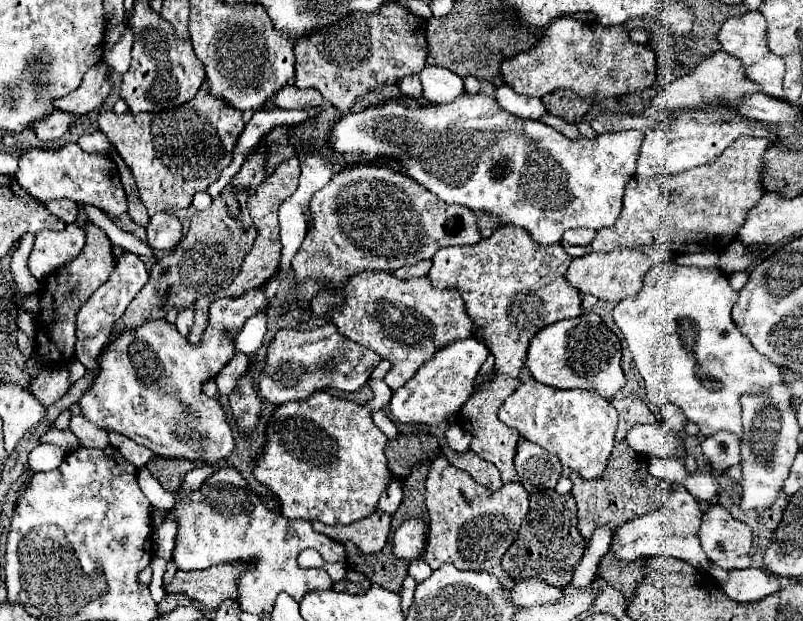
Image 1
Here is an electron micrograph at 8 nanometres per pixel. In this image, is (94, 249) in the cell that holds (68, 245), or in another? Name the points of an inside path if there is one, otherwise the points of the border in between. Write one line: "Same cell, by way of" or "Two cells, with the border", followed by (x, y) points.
Two cells, with the border (41, 283), (53, 271), (70, 263), (79, 256), (86, 243), (84, 227)

